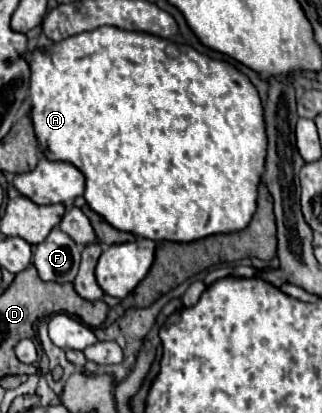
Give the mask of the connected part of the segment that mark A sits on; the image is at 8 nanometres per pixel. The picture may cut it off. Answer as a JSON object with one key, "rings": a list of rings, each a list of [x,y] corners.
{"rings":[[[99,27],[95,31],[85,31],[67,37],[47,49],[35,49],[31,53],[25,53],[23,59],[31,69],[29,101],[31,101],[31,123],[35,127],[37,143],[49,161],[67,161],[85,175],[87,205],[119,231],[129,231],[133,235],[141,235],[153,241],[181,241],[181,243],[203,239],[213,233],[241,231],[243,227],[247,227],[247,223],[255,213],[259,175],[265,167],[267,137],[263,123],[263,107],[257,89],[243,73],[239,73],[225,61],[209,59],[207,55],[197,53],[189,45],[181,45],[179,57],[169,57],[165,53],[165,47],[167,41],[155,35],[121,31],[117,27]]]}

